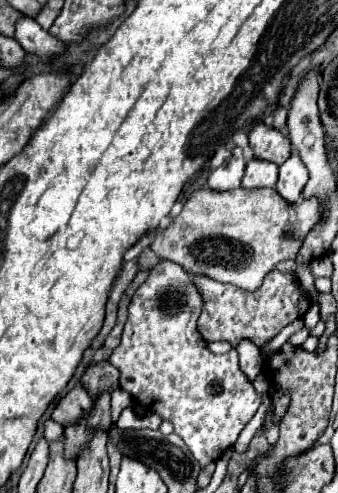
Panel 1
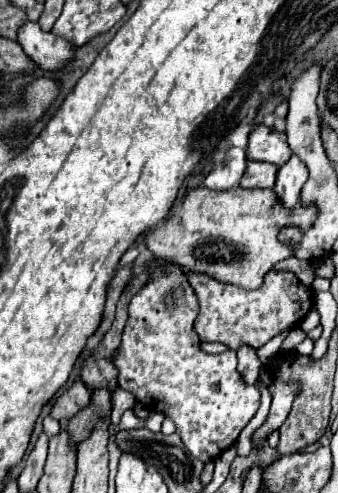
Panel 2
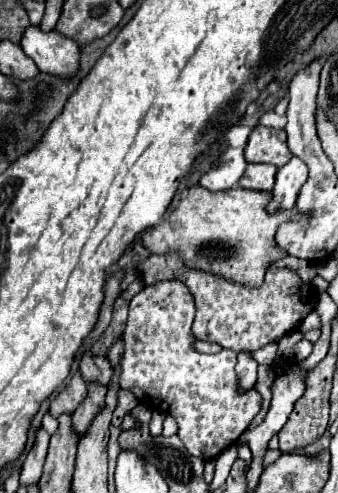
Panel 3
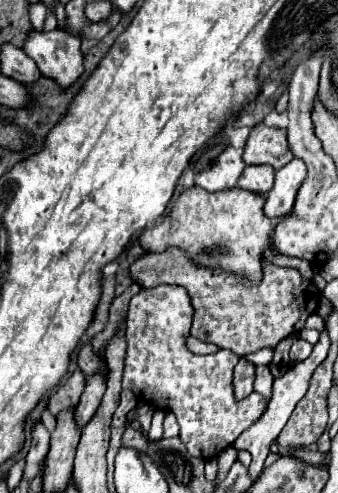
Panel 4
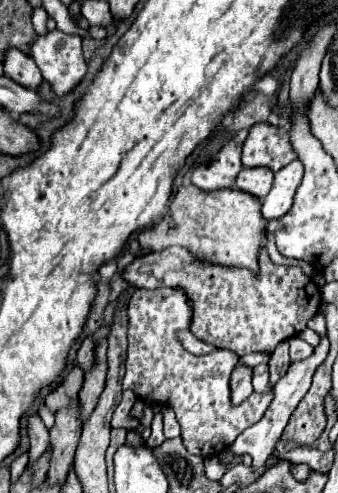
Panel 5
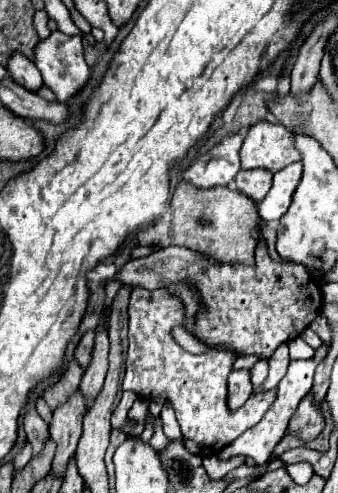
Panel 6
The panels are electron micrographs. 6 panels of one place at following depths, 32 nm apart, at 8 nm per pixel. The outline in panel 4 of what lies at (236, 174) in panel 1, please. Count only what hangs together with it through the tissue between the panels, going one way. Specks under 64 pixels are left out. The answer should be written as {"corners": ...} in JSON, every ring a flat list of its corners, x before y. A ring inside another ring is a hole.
{"corners":[[228,146,212,164,212,168,200,172,196,176,196,184,202,186,208,192,216,192,216,190,228,190,228,188,236,188,236,182,242,174,242,170,246,168,244,160,242,160,242,150]]}

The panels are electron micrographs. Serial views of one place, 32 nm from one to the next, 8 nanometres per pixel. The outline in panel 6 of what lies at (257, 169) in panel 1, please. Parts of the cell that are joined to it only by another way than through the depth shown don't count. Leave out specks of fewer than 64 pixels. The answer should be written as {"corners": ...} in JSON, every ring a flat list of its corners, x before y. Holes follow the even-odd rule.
{"corners":[[258,168,258,170,240,170,238,176,236,176,236,186,242,194,246,194,252,200,260,202,272,186,272,172,262,170,262,168]]}

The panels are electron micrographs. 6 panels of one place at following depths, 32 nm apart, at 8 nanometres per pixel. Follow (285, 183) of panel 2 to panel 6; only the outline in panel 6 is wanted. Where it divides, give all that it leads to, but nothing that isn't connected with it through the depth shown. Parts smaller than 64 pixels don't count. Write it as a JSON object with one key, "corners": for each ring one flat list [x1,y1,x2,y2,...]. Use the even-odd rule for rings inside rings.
{"corners":[[292,162,274,174,272,188,270,188,268,196,258,206,260,218,264,222,278,220,286,214,286,210,292,204,292,196,296,192,296,186,300,184,300,178,302,178,302,164,300,162]]}

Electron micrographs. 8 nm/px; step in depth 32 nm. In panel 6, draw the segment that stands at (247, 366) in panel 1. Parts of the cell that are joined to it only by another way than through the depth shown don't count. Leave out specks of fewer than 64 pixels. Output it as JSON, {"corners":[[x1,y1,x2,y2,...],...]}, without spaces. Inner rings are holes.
{"corners":[[234,370,228,378,228,400,230,408,236,410,240,404,248,400,252,394,252,382,250,382,250,370]]}

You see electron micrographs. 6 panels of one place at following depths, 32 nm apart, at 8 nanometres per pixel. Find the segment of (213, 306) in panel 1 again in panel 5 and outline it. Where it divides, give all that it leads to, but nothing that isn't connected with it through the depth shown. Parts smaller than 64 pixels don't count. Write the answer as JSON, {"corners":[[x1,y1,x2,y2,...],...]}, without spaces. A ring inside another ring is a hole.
{"corners":[[172,246,136,258,124,270,124,278,138,288,152,290,160,286,180,286,188,290,194,308,190,332,202,342,244,356,262,350,272,352,282,340,300,334,322,304,320,288,312,278,304,276,300,268,272,264,266,248,260,250,258,262,260,276,254,276,248,270,230,270,200,262,186,248]]}

